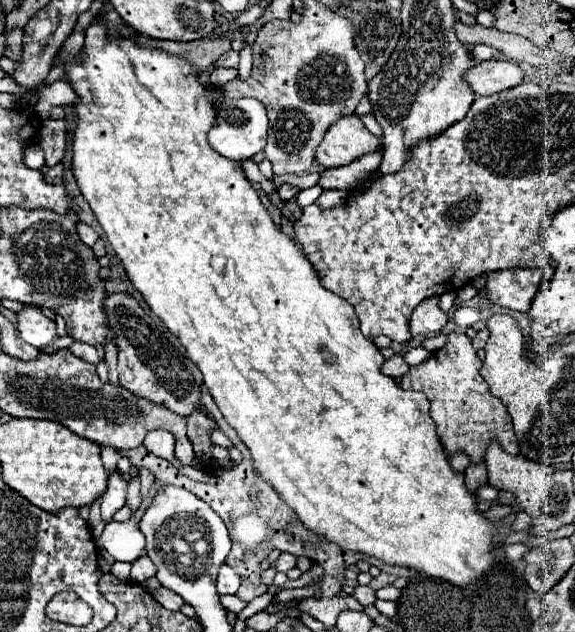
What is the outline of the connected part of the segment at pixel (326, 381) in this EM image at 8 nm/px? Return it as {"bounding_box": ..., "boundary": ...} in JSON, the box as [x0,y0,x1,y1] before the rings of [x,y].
{"bounding_box":[54,16,496,586],"boundary":[[[98,16],[84,30],[84,48],[80,50],[80,54],[72,60],[60,60],[56,56],[54,66],[58,64],[64,66],[66,80],[78,96],[78,102],[72,104],[76,128],[70,164],[78,188],[84,200],[90,204],[96,220],[104,228],[114,252],[120,256],[134,288],[142,294],[150,310],[168,326],[168,330],[178,336],[190,360],[204,374],[206,388],[216,400],[220,412],[252,452],[258,476],[272,484],[272,488],[284,498],[284,502],[294,508],[306,528],[340,544],[340,548],[350,548],[368,556],[376,556],[386,564],[416,568],[418,572],[448,580],[456,586],[468,586],[470,582],[488,574],[496,564],[492,556],[494,524],[488,522],[484,514],[476,512],[476,498],[466,490],[464,474],[452,472],[450,462],[440,446],[436,424],[430,418],[428,398],[422,392],[408,392],[398,388],[396,380],[380,372],[384,356],[374,346],[374,342],[364,338],[364,334],[360,332],[354,308],[320,284],[320,280],[316,278],[316,270],[306,260],[302,250],[272,222],[266,206],[260,202],[256,190],[248,182],[242,164],[232,162],[218,152],[212,152],[208,144],[208,130],[216,122],[216,110],[206,86],[200,84],[194,66],[174,54],[152,46],[144,48],[140,42],[128,40],[124,36],[108,40],[108,26],[104,16]]]}

